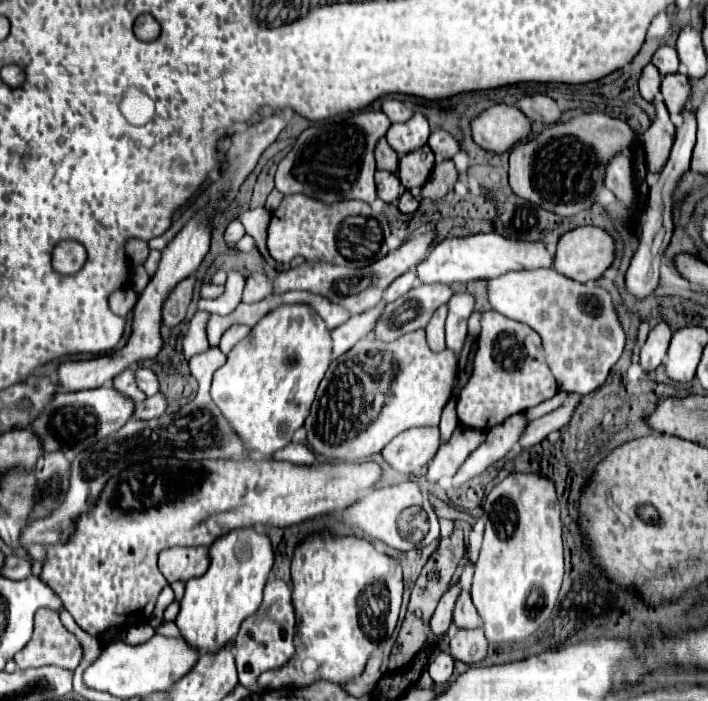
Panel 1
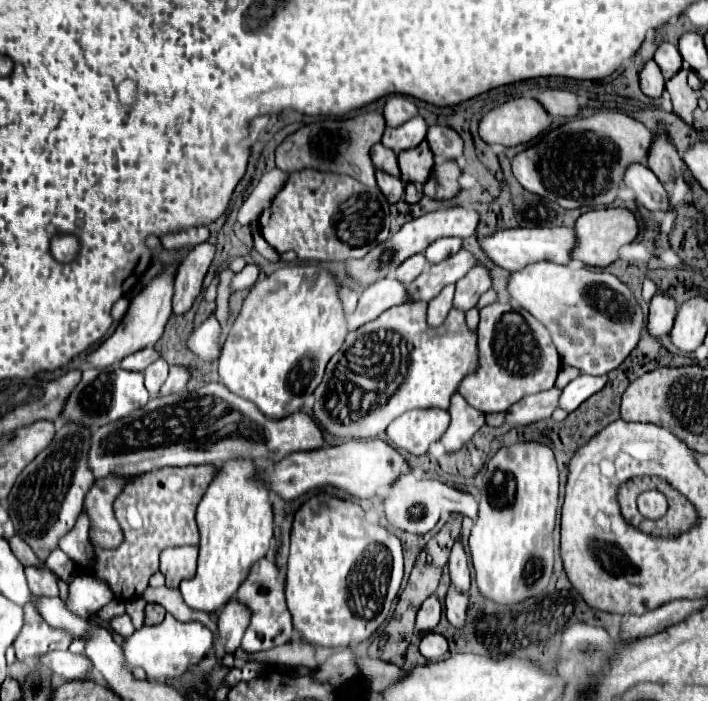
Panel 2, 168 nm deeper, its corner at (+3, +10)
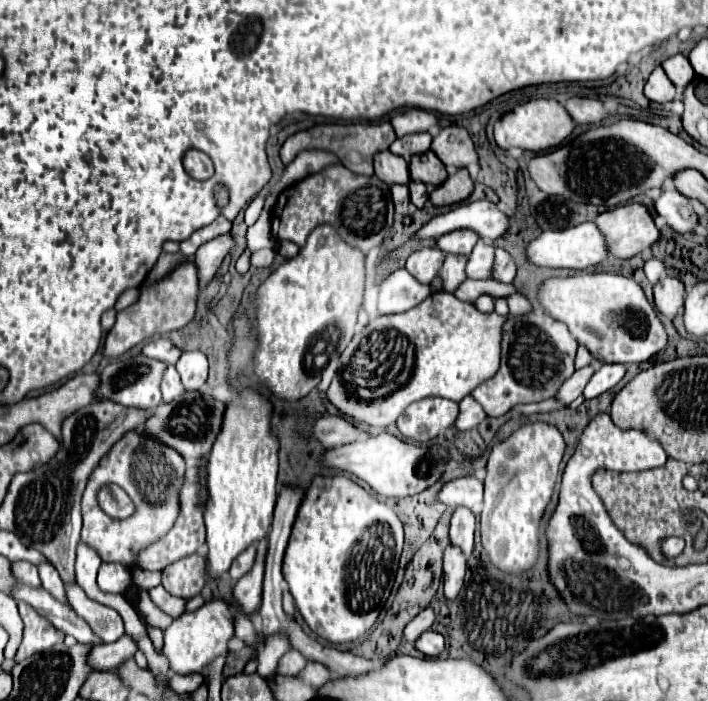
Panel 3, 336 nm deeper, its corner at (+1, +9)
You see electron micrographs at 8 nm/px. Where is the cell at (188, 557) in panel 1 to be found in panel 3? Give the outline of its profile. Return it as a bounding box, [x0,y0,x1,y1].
[162,555,206,599]

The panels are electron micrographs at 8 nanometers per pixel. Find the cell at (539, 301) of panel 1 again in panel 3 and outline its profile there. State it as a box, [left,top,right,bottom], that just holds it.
[538,273,668,363]

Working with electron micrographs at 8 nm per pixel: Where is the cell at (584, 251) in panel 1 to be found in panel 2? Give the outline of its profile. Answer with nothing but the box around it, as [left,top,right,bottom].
[572,208,638,266]

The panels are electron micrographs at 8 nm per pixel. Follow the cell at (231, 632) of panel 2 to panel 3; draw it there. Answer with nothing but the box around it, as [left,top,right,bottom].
[234,539,268,613]

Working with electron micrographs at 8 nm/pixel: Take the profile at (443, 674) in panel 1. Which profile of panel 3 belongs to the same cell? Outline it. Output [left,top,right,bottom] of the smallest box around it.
[416,631,444,657]

